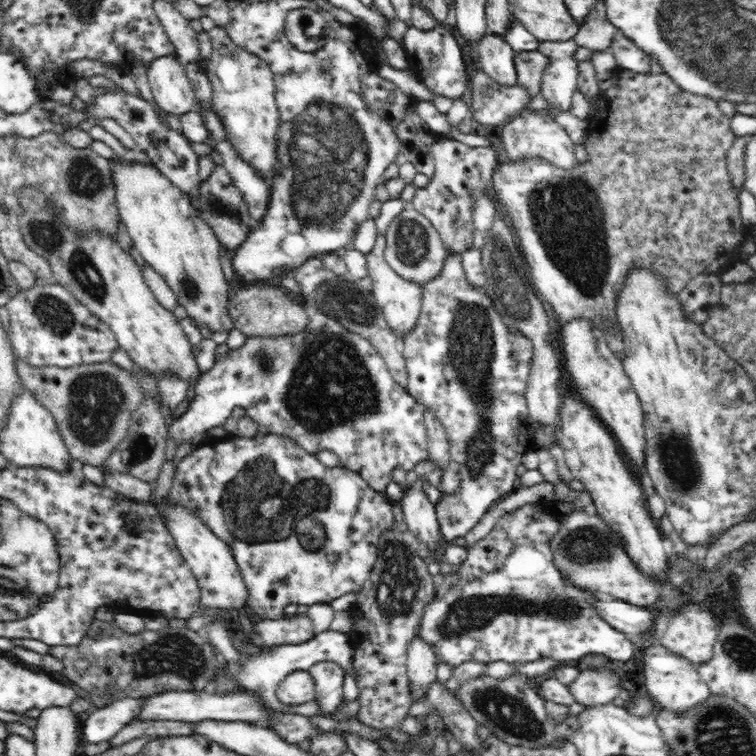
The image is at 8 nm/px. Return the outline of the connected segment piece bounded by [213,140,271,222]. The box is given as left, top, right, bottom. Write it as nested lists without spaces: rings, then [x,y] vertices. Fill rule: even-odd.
[[[227,140],[216,142],[213,148],[222,155],[223,165],[227,167],[231,182],[243,194],[251,218],[260,222],[268,212],[271,181],[260,176],[242,158],[235,159],[235,152]]]

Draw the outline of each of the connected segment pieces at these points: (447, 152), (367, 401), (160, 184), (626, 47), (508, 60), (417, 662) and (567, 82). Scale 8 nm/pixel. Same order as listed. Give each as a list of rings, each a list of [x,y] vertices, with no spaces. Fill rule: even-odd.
[[[434,135],[432,143],[435,160],[434,174],[426,187],[416,186],[411,206],[430,220],[433,228],[440,232],[441,240],[448,253],[463,253],[473,248],[475,231],[473,206],[474,194],[487,192],[490,195],[492,170],[497,166],[496,152],[489,146],[470,147],[462,142],[448,139],[445,135]]]
[[[306,308],[309,315],[309,321],[307,322],[306,331],[298,331],[297,333],[288,333],[284,336],[249,336],[244,346],[231,350],[226,356],[217,356],[214,366],[205,373],[200,374],[199,379],[194,385],[195,396],[189,404],[186,412],[175,419],[169,419],[168,435],[170,435],[178,443],[177,446],[183,440],[190,440],[193,448],[200,446],[200,444],[208,441],[208,432],[211,428],[217,426],[223,426],[226,419],[230,417],[230,412],[240,406],[244,408],[245,414],[248,415],[258,426],[266,426],[270,433],[284,435],[290,437],[298,446],[301,446],[306,452],[315,455],[320,450],[330,450],[334,452],[340,458],[340,465],[347,469],[353,470],[359,473],[359,475],[373,488],[375,492],[384,494],[386,486],[391,481],[390,473],[396,468],[400,467],[404,471],[413,470],[413,468],[420,462],[429,458],[427,451],[427,427],[425,426],[424,413],[425,408],[422,404],[416,402],[412,395],[400,386],[391,375],[388,370],[388,366],[384,361],[384,358],[375,350],[375,347],[366,338],[350,332],[347,328],[344,328],[343,324],[340,324],[338,320],[330,317],[330,315],[322,312],[318,308],[309,309]]]
[[[114,159],[111,162],[112,180],[115,186],[115,199],[119,209],[120,220],[126,226],[132,245],[142,255],[145,263],[152,266],[170,286],[178,304],[186,309],[187,316],[206,325],[212,332],[228,332],[235,328],[228,316],[227,302],[230,300],[229,285],[222,272],[220,260],[221,245],[213,229],[198,218],[199,212],[188,194],[176,187],[168,177],[160,172],[154,164],[127,162]]]
[[[616,34],[609,47],[609,52],[612,52],[617,65],[623,69],[640,74],[646,74],[650,69],[652,57],[644,53],[634,41],[625,35]]]
[[[486,33],[477,40],[478,65],[480,70],[491,76],[502,85],[513,85],[517,82],[514,66],[514,50],[504,37]]]
[[[418,632],[407,648],[408,686],[413,701],[419,697],[426,699],[426,692],[436,680],[436,651],[426,643]]]
[[[540,41],[538,49],[550,59],[550,64],[544,68],[539,95],[550,104],[550,109],[544,111],[550,119],[555,119],[556,113],[571,108],[571,98],[577,89],[579,62],[573,57],[577,49],[576,41]]]

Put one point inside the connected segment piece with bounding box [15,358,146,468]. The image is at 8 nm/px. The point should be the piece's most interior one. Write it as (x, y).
(91, 403)

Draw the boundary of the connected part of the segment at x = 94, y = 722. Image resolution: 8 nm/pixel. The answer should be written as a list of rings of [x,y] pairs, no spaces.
[[[118,698],[106,708],[97,708],[81,723],[81,742],[110,741],[126,724],[140,715],[147,698]]]

